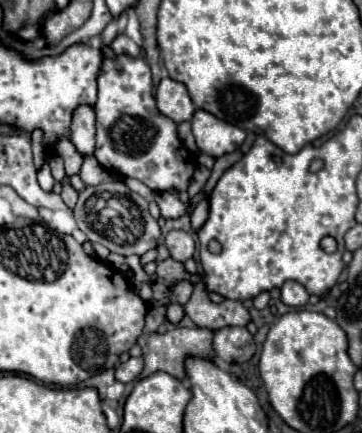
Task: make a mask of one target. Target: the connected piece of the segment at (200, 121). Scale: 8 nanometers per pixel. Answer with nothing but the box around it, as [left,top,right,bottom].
[191,109,245,157]

